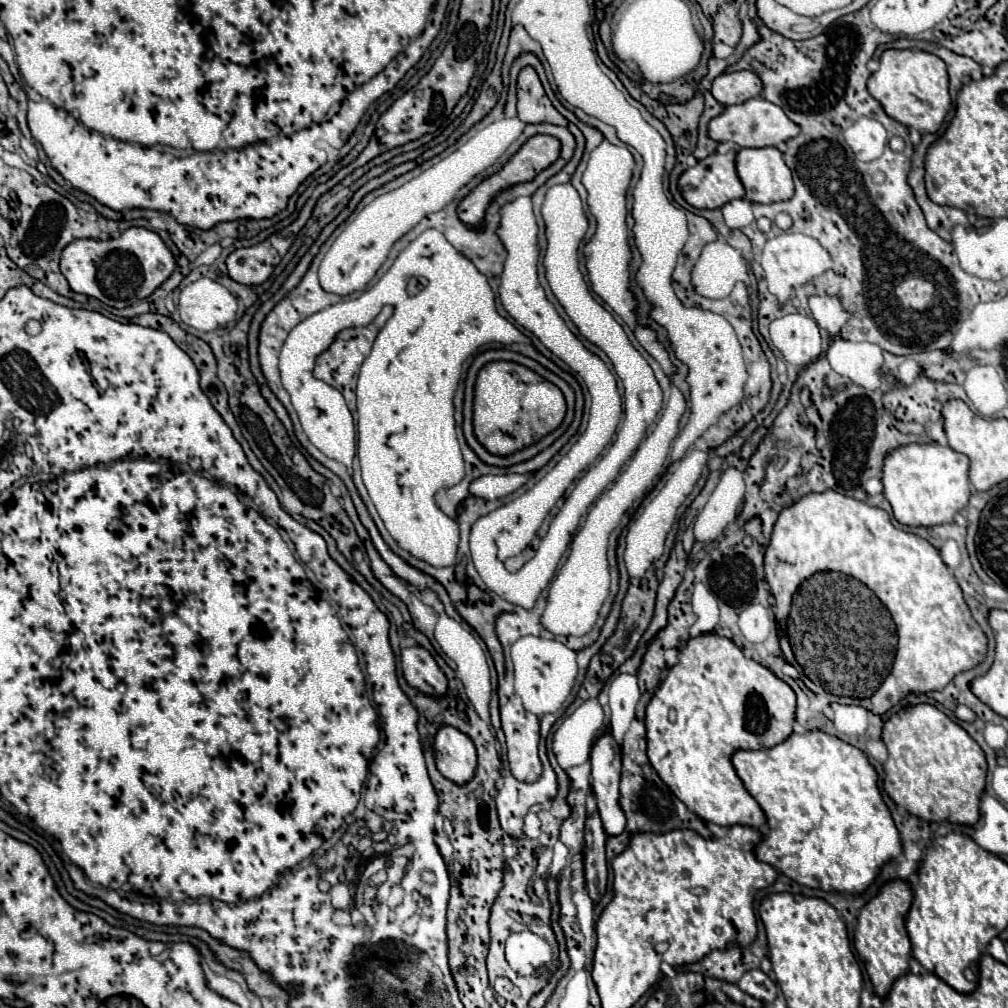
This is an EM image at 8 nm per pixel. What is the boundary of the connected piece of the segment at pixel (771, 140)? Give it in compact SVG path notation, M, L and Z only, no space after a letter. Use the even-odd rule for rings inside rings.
M763 97L749 99L739 105L729 105L721 115L711 119L709 123L709 137L723 143L723 141L733 141L739 147L775 147L781 141L787 141L799 133L799 125L793 123L785 111Z

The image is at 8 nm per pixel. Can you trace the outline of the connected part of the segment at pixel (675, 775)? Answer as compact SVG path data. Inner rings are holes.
M705 633L685 643L685 647L679 651L679 663L669 669L665 681L657 687L647 705L647 757L665 785L687 805L691 813L703 821L721 827L747 825L761 829L767 823L765 813L735 773L731 755L739 749L771 749L779 745L793 733L793 723L793 689L767 667L747 659L743 651L727 637Z

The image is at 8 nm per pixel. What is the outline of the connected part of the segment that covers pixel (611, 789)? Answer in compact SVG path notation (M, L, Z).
M611 733L597 739L591 751L591 787L597 799L597 809L603 829L609 837L625 831L625 813L619 805L619 779L621 779L621 749Z

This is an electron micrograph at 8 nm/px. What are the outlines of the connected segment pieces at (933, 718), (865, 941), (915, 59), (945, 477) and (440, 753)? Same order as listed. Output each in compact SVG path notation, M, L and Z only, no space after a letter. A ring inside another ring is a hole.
M921 703L891 715L883 727L883 743L889 749L883 787L887 795L921 821L949 821L975 825L979 801L985 791L987 761L981 747L937 707Z
M891 881L883 885L881 893L871 899L857 919L857 931L855 931L855 949L869 973L869 979L873 983L873 989L877 997L885 999L893 981L905 973L909 973L909 959L911 959L911 941L905 929L905 915L909 911L913 897L911 889L903 881Z
M917 49L885 51L879 61L879 71L867 81L869 93L881 103L883 111L901 125L917 129L921 135L937 133L943 125L943 119L951 109L947 85L949 77L945 63L937 55Z
M911 443L895 449L883 465L885 497L893 507L895 519L907 527L935 527L953 523L955 515L967 507L971 497L967 471L969 457L939 443Z
M441 727L435 735L435 763L443 777L457 785L467 785L477 769L473 741L455 727Z

